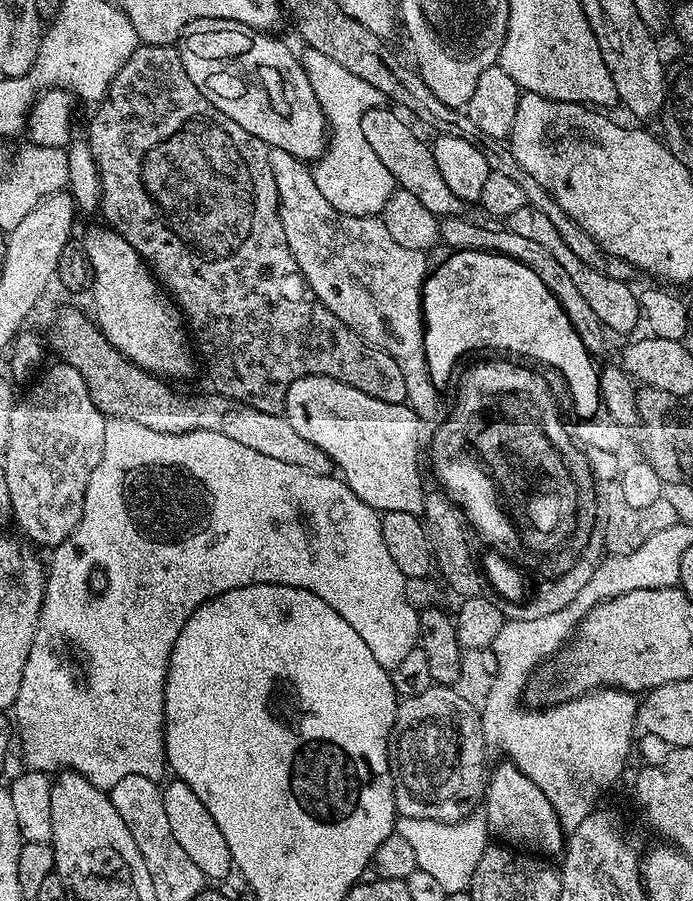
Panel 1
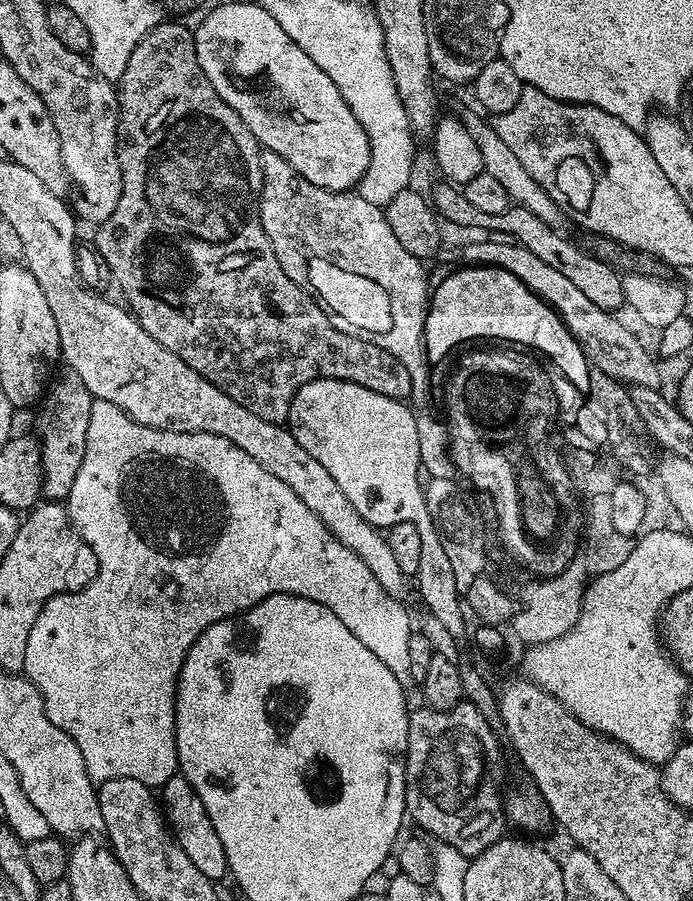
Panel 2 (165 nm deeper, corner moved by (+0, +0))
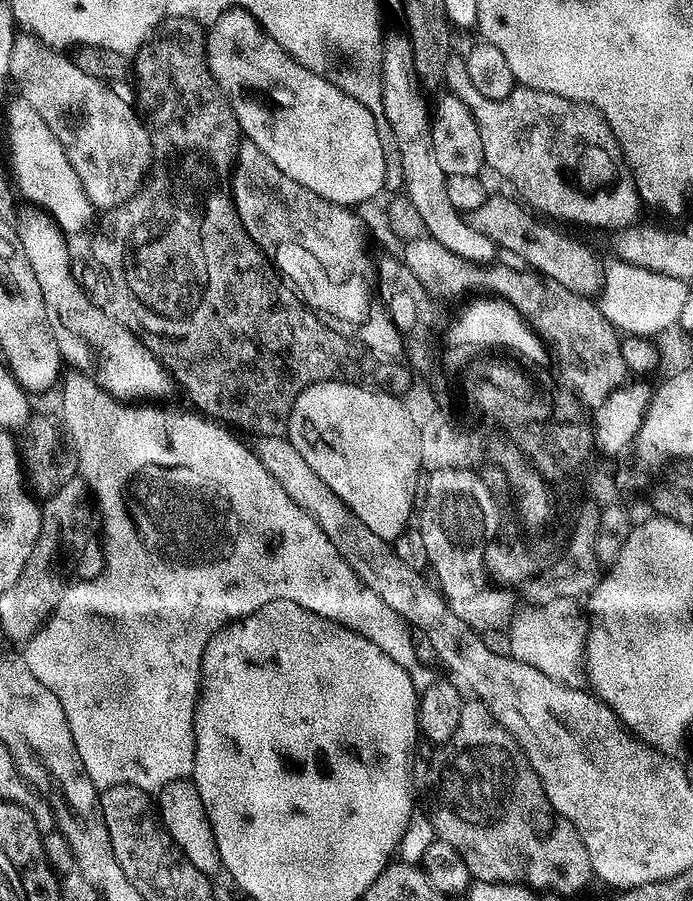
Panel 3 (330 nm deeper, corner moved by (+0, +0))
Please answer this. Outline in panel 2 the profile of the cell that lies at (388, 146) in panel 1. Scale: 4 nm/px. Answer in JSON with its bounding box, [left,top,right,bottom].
[430,182,624,313]

